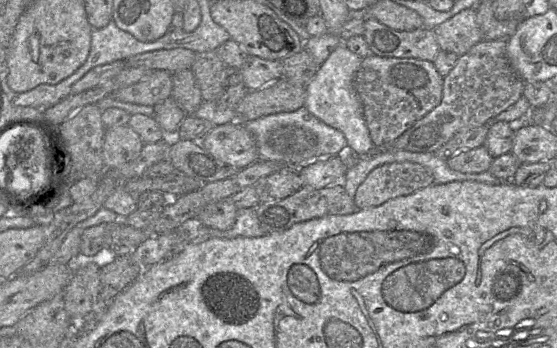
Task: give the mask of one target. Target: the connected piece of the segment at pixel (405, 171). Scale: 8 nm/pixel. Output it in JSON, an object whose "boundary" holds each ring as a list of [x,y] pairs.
{"boundary":[[[393,162],[375,168],[358,187],[354,202],[357,209],[374,208],[385,202],[414,193],[434,183],[432,171],[420,164]]]}

